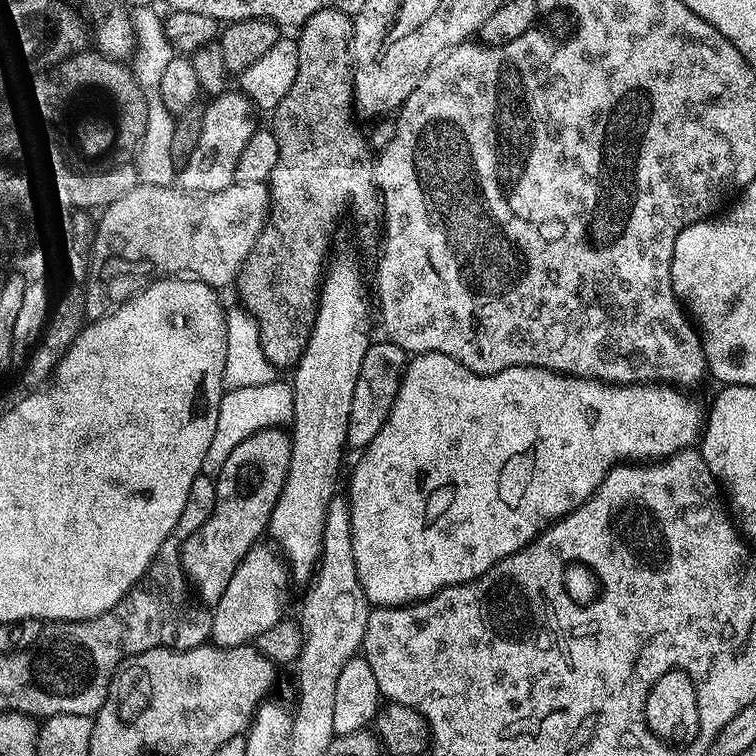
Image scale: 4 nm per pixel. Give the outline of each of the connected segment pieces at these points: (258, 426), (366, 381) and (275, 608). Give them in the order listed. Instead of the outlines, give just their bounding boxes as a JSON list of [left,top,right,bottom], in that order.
[[202,380,293,477],[348,339,410,450],[211,542,290,648]]

